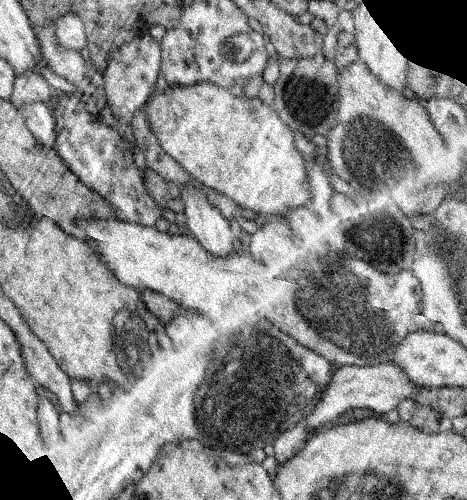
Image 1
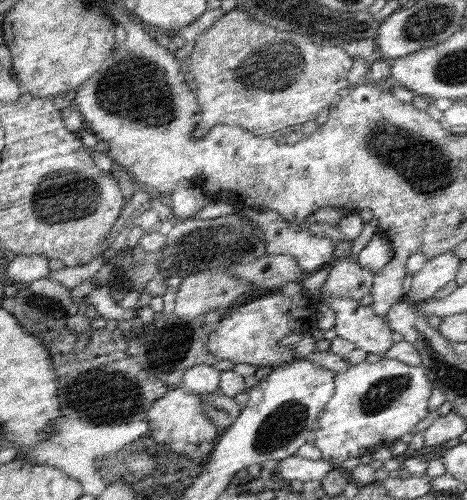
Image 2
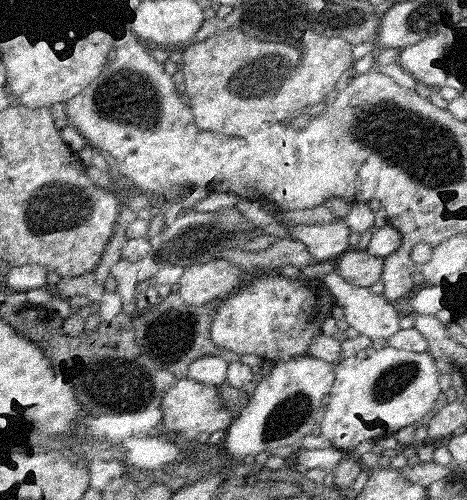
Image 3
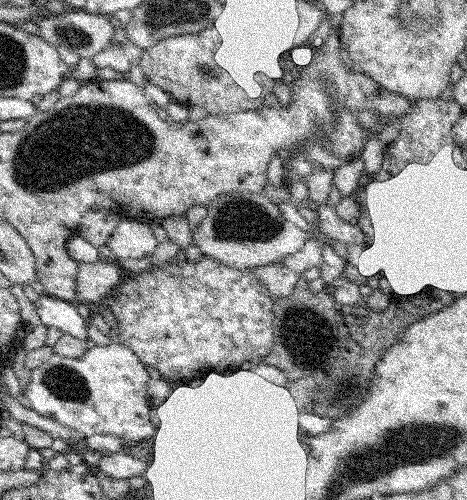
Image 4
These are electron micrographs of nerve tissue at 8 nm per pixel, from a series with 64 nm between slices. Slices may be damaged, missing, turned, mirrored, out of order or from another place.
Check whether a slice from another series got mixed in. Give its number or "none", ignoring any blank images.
1

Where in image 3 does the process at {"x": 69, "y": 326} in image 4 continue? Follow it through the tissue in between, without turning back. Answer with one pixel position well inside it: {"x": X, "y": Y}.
{"x": 431, "y": 299}

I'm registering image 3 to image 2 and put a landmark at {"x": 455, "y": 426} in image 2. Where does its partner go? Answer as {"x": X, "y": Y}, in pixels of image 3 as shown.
{"x": 462, "y": 416}

